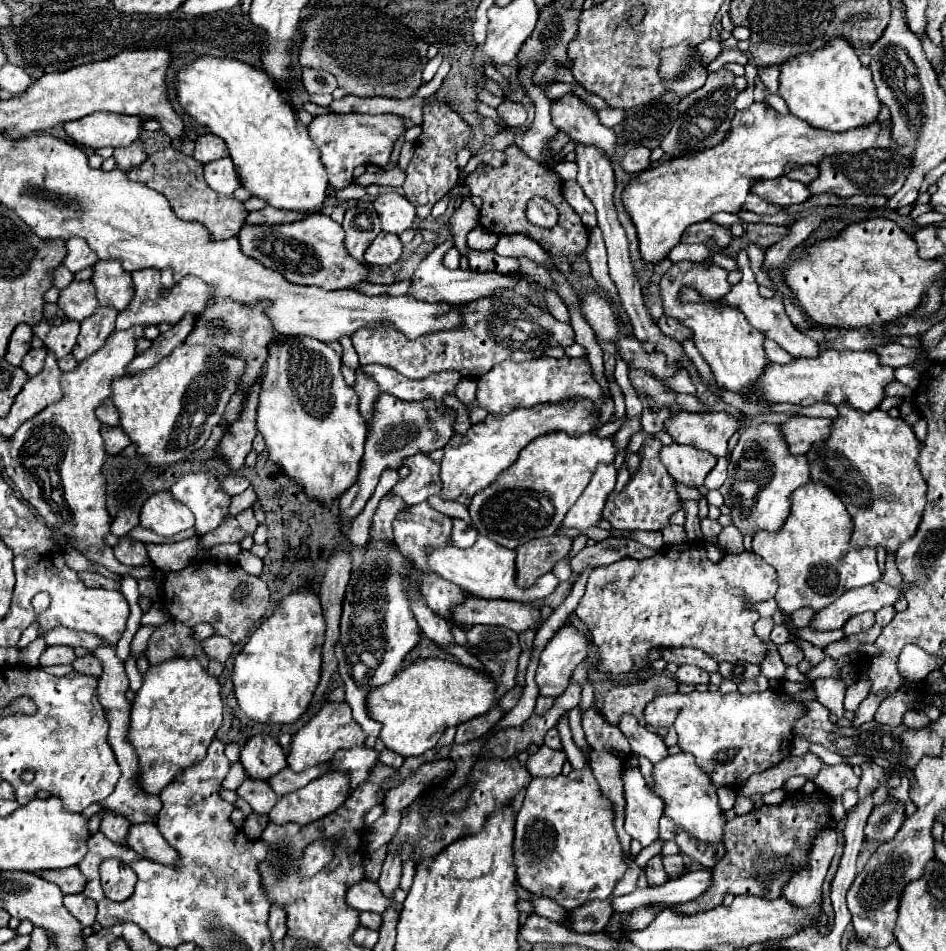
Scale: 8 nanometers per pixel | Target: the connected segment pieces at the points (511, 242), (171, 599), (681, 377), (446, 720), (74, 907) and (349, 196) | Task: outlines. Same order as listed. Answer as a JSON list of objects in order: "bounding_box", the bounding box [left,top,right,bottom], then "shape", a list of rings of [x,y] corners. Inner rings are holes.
[{"bounding_box":[493,234,553,266],"shape":[[[513,234],[513,236],[499,236],[493,252],[501,256],[513,256],[513,258],[527,258],[533,260],[539,266],[553,266],[551,254],[545,252],[533,238]]]},{"bounding_box":[163,560,269,642],"shape":[[[205,560],[205,562],[191,562],[187,568],[167,574],[163,582],[163,604],[175,620],[187,626],[209,622],[215,628],[215,634],[227,636],[233,642],[241,642],[249,634],[253,624],[259,622],[267,612],[269,590],[259,576],[247,574],[239,564]],[[239,582],[245,582],[249,586],[249,596],[241,604],[233,602],[231,598],[233,588]]]},{"bounding_box":[665,369,696,395],"shape":[[[681,369],[677,375],[667,379],[665,384],[668,388],[675,391],[676,393],[696,395],[696,387],[691,381],[686,369]]]},{"bounding_box":[369,658,497,758],"shape":[[[427,658],[401,670],[389,684],[379,686],[379,690],[375,688],[369,694],[369,714],[383,724],[379,736],[383,744],[409,758],[431,750],[445,728],[487,714],[495,704],[495,696],[497,682],[489,672],[473,670],[461,662]]]},{"bounding_box":[63,894,97,926],"shape":[[[73,894],[73,896],[65,896],[63,902],[65,902],[65,908],[81,922],[81,926],[91,926],[95,922],[97,906],[91,898],[83,894]]]},{"bounding_box":[335,184,367,200],"shape":[[[351,184],[351,186],[347,186],[345,190],[339,190],[339,192],[335,192],[335,196],[339,196],[341,200],[359,200],[359,198],[363,198],[367,192],[365,192],[365,188],[363,186],[355,186],[355,184]]]}]

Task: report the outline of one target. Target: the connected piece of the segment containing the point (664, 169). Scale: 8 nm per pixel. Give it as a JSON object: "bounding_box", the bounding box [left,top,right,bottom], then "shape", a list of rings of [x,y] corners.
{"bounding_box":[623,102,893,264],"shape":[[[753,102],[747,110],[735,114],[729,134],[717,146],[643,170],[623,190],[623,204],[635,222],[643,260],[657,264],[679,244],[687,226],[709,220],[715,212],[739,212],[753,180],[777,178],[783,174],[785,166],[817,164],[829,154],[887,146],[893,146],[889,128],[879,130],[877,122],[861,130],[829,134],[825,130],[815,130],[793,114],[783,116],[763,102]]]}

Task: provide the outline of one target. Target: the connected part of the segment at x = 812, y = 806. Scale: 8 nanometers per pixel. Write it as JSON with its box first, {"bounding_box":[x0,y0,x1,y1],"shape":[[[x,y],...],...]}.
{"bounding_box":[677,790,833,914],"shape":[[[815,790],[811,794],[793,792],[781,804],[775,806],[759,806],[745,816],[735,816],[725,824],[725,856],[711,870],[711,886],[703,896],[693,902],[685,902],[677,906],[677,912],[693,914],[699,910],[709,910],[719,906],[725,894],[743,894],[743,896],[759,896],[759,898],[779,898],[785,882],[805,866],[809,860],[809,850],[813,838],[825,830],[833,822],[831,814],[833,798],[823,790]]]}

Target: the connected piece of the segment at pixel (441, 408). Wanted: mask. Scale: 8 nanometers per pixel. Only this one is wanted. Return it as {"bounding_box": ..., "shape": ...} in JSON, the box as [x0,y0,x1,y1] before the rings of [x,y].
{"bounding_box":[361,364,461,414],"shape":[[[381,364],[361,366],[361,372],[369,374],[369,378],[373,378],[379,384],[381,392],[391,394],[403,402],[431,400],[431,402],[435,402],[437,412],[441,412],[441,414],[451,412],[451,408],[443,402],[443,398],[447,394],[455,394],[457,384],[461,382],[461,374],[457,374],[457,372],[439,372],[439,374],[431,374],[425,380],[407,380],[393,368],[387,368]]]}

